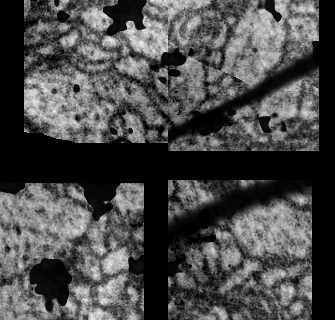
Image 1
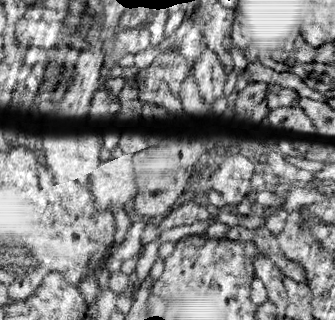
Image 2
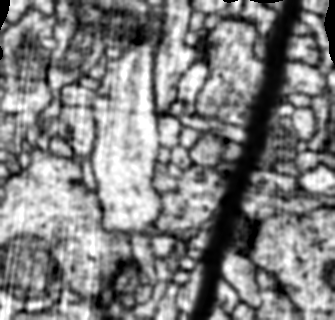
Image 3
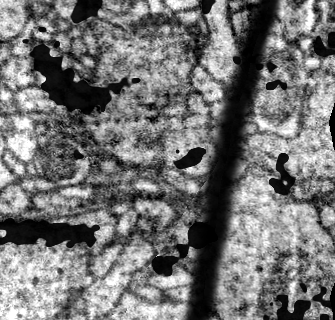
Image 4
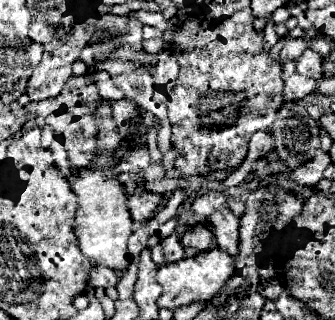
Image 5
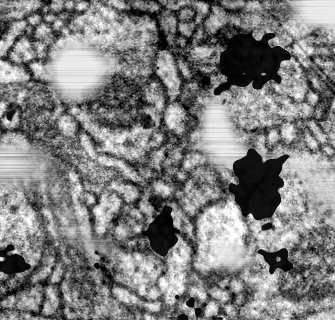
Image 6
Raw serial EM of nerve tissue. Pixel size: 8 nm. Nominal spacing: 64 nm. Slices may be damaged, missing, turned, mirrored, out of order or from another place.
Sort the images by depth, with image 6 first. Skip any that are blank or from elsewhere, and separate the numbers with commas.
6, 5, 4, 3, 2, 1

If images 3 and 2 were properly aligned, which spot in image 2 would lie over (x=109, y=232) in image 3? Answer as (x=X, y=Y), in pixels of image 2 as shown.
(x=92, y=220)

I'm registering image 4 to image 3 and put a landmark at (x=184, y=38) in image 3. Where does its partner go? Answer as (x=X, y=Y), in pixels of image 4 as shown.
(x=214, y=42)

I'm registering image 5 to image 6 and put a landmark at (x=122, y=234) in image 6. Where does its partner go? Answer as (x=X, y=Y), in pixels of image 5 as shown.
(x=204, y=243)

